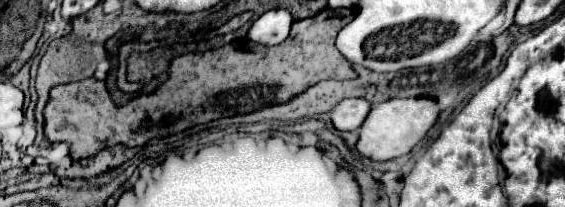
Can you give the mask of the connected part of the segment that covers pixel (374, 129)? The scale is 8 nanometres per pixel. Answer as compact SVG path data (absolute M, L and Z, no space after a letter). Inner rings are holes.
M405 97L405 99L389 99L385 103L379 103L371 109L369 117L365 119L363 127L359 129L359 143L357 151L363 157L375 159L375 161L387 161L401 155L407 155L435 125L439 119L439 105L431 97Z

